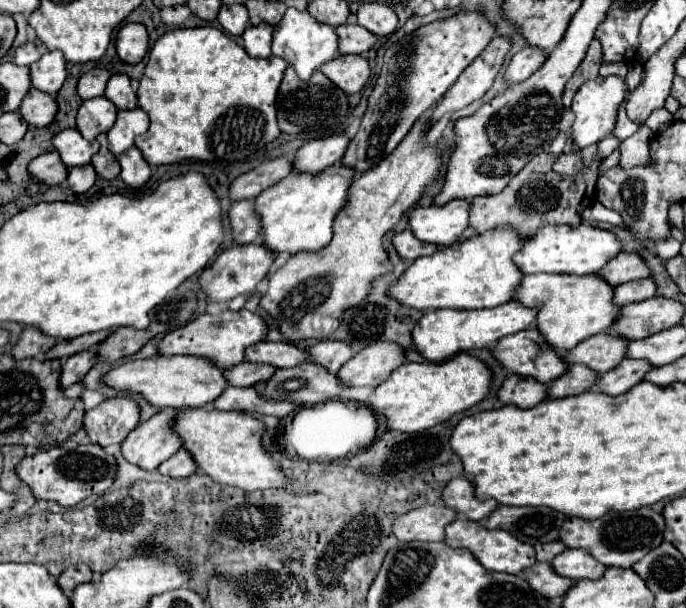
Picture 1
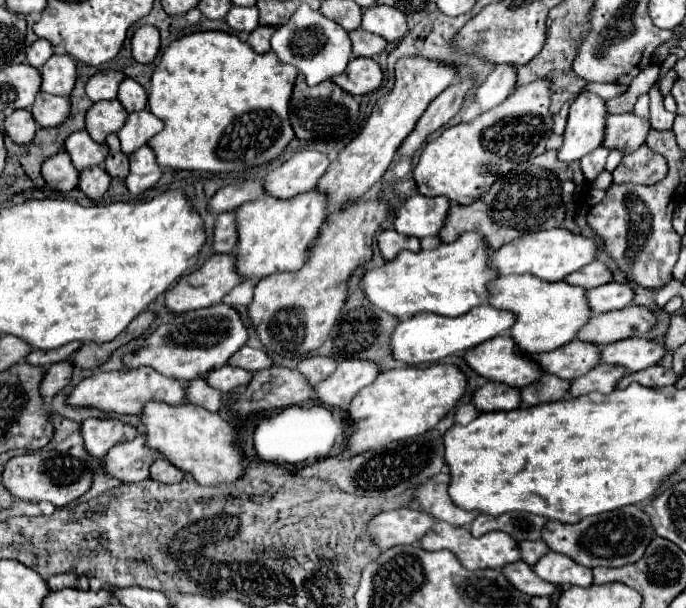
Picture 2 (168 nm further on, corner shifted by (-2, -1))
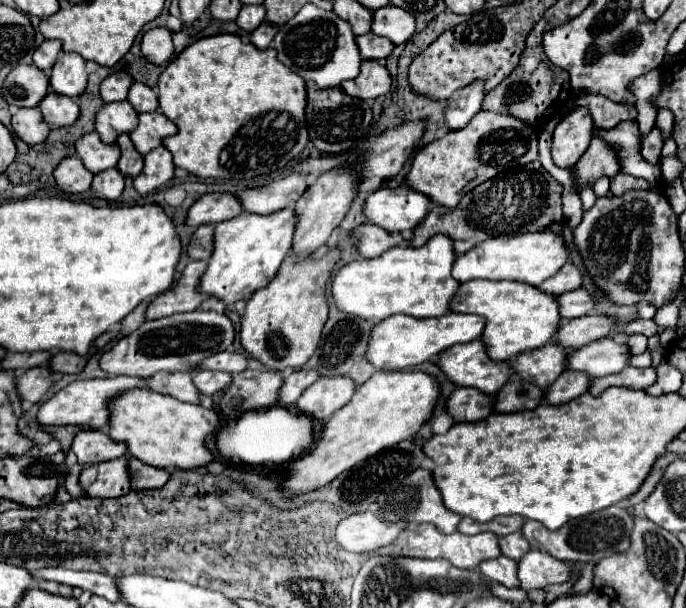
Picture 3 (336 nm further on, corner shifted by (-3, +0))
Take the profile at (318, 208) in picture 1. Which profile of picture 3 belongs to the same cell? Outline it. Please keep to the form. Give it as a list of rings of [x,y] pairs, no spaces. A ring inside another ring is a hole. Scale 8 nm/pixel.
[[[281,209],[271,215],[255,215],[243,211],[241,215],[215,225],[213,231],[213,255],[199,281],[199,291],[219,299],[225,305],[233,305],[239,299],[249,299],[257,289],[267,283],[279,271],[281,261],[291,249],[295,229],[295,211]]]

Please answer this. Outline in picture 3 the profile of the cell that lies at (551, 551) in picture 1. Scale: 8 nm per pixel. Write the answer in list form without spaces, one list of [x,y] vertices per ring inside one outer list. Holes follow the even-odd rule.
[[[511,533],[505,537],[499,537],[499,549],[505,557],[519,561],[531,549],[531,545],[527,543],[527,539],[523,539],[521,533]]]

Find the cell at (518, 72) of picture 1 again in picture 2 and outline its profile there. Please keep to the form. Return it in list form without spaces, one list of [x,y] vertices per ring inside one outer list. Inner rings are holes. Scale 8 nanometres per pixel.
[[[500,64],[486,78],[486,82],[476,88],[474,102],[482,106],[482,112],[494,108],[496,104],[500,104],[502,100],[506,100],[514,92],[514,86],[518,82],[518,74],[516,72],[518,72],[516,66],[512,66],[512,64]]]

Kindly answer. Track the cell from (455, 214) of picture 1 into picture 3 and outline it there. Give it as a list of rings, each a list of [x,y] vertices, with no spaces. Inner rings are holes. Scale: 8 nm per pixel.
[[[401,185],[395,189],[383,187],[367,195],[363,203],[363,215],[385,231],[413,231],[415,225],[427,215],[431,199],[423,193],[411,191]]]

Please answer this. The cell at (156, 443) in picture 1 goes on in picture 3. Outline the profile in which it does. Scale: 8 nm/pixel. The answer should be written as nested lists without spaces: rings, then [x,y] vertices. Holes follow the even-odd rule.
[[[127,457],[83,467],[83,471],[79,475],[79,483],[81,483],[85,495],[91,499],[127,495],[127,491],[131,491],[131,489],[127,483],[127,467],[123,467],[123,459],[127,459]]]

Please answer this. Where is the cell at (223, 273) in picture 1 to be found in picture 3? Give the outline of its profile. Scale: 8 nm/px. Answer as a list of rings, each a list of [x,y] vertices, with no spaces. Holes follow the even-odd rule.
[[[189,261],[189,265],[183,269],[175,285],[149,303],[145,311],[145,319],[163,319],[175,313],[195,311],[203,301],[207,301],[209,297],[199,293],[197,289],[205,267],[207,263],[203,261]]]

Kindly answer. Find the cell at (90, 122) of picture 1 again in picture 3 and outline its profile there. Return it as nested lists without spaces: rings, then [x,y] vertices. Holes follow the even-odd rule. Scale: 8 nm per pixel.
[[[117,101],[103,105],[99,109],[95,127],[101,135],[103,143],[115,143],[121,133],[131,133],[139,125],[137,111],[131,107],[129,101]]]

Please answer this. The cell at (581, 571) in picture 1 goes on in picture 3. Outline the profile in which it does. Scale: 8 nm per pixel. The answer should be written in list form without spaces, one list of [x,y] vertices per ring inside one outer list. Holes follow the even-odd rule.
[[[531,549],[517,561],[519,589],[533,591],[547,585],[561,584],[569,579],[569,565],[553,559],[547,553]]]

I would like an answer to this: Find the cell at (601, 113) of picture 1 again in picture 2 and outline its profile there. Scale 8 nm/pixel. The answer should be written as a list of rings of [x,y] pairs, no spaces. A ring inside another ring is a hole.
[[[582,92],[570,106],[564,144],[558,152],[558,158],[562,162],[574,162],[602,146],[606,118],[606,100],[594,92]]]

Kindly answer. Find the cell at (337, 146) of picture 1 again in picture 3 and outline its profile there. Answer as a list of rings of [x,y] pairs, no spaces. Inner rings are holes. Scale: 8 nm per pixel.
[[[293,173],[265,187],[237,191],[237,199],[245,211],[267,215],[267,213],[275,213],[275,211],[293,207],[293,203],[303,195],[305,187],[307,187],[305,175]]]

